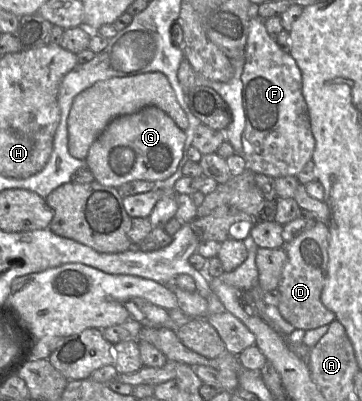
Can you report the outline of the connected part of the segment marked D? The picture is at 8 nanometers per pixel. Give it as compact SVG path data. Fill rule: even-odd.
M316 220L312 229L285 243L287 262L282 270L277 289L280 301L277 308L283 318L297 329L311 330L329 325L335 314L321 302L321 292L328 273L329 228L327 223Z

